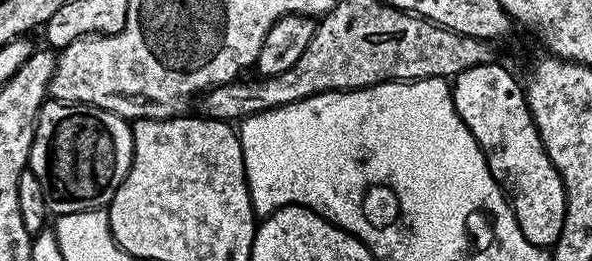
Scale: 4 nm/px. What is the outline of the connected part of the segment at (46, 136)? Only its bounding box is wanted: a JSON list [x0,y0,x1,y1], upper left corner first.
[28,100,134,215]

